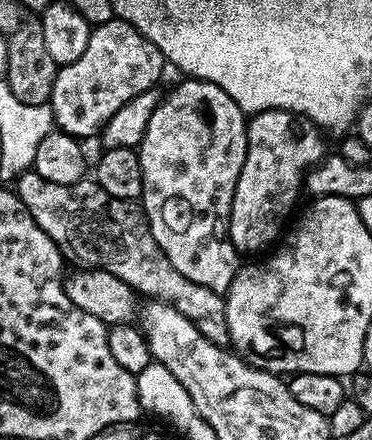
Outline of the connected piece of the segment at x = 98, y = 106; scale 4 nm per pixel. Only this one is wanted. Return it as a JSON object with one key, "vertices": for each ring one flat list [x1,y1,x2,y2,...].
{"vertices":[[114,17,93,27,82,57,59,68,54,77,50,106,55,126,67,135,74,135,81,141,87,140,87,135,95,131,97,134,110,121,110,117,126,105,126,101,155,88,164,67,164,54,153,43,146,41,134,25]]}

